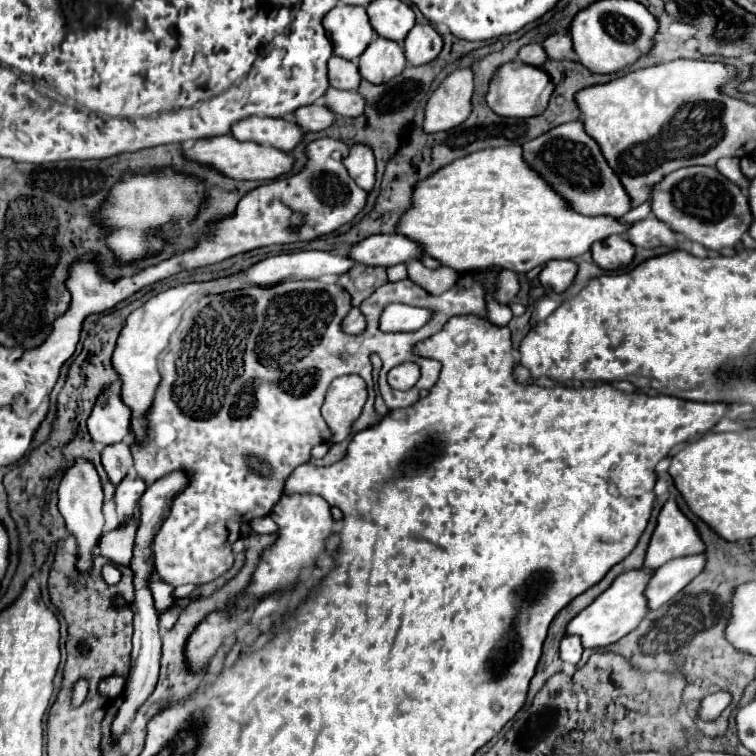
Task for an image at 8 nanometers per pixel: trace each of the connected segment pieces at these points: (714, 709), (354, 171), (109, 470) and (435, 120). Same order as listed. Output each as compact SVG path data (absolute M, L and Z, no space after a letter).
M718 690L718 692L714 692L714 694L708 694L708 696L704 696L704 700L702 700L700 716L702 716L704 720L714 720L714 718L720 716L720 712L722 712L730 702L732 702L732 696L730 696L730 692L726 692L726 690Z
M356 144L350 148L350 154L348 158L344 160L350 176L354 178L354 182L370 192L374 188L374 182L376 182L376 166L374 166L374 154L368 146L362 146L362 144Z
M120 442L120 444L112 444L112 446L106 446L102 450L102 466L110 478L110 482L116 486L120 484L126 474L128 474L128 468L132 466L132 452L130 452L130 446L126 442Z
M472 70L452 72L426 104L424 132L444 132L452 126L460 126L468 114L472 114L474 74Z

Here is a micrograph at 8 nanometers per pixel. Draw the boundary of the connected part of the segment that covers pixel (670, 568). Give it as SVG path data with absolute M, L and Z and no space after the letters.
M704 554L674 558L672 562L660 566L644 592L648 608L656 610L674 598L688 582L692 582L692 578L696 578L696 574L700 574L700 570L704 570Z

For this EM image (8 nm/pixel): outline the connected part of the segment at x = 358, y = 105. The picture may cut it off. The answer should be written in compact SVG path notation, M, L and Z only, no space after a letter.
M330 88L326 92L326 104L332 112L336 112L338 116L346 116L346 118L356 118L360 114L364 114L364 106L366 106L366 100L360 92L356 90L350 90L350 92L344 92L344 90L336 90L336 88Z

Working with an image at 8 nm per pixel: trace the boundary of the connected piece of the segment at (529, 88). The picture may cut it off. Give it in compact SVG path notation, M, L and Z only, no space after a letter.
M512 60L512 62L500 66L496 70L496 74L492 76L492 82L490 82L490 88L486 94L486 102L500 116L506 112L506 116L510 116L510 118L512 116L514 118L532 118L532 114L540 114L540 110L544 110L544 106L548 106L548 98L552 98L552 90L554 90L554 82L550 80L550 76L544 70L540 70L536 66L528 66L520 60Z

